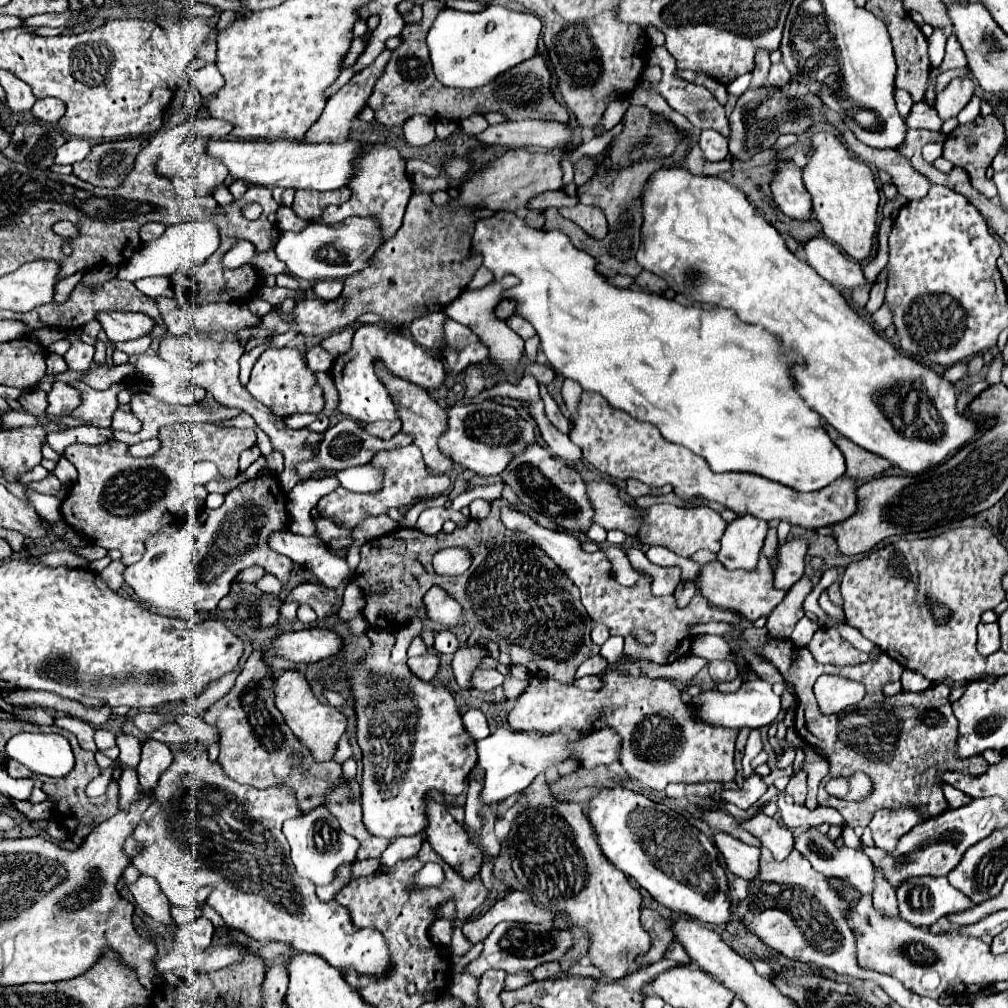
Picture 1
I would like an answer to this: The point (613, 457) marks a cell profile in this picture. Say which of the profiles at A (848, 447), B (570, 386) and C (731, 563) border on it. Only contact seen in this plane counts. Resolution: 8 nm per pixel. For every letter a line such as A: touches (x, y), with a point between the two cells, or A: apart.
A: touches (851, 478)
B: touches (577, 405)
C: touches (754, 515)

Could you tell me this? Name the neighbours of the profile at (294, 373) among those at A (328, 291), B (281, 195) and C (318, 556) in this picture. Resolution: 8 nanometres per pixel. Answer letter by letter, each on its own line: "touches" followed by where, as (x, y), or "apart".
A: apart
B: apart
C: apart

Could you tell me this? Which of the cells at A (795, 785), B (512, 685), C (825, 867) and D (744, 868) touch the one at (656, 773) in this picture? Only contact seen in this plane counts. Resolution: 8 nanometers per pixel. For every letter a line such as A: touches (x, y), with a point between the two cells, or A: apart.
A: apart
B: touches (521, 692)
C: apart
D: apart

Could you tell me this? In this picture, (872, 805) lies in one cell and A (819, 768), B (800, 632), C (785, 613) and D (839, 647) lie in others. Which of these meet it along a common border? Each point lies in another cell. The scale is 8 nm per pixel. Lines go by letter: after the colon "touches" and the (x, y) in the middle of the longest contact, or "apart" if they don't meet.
A: touches (817, 792)
B: touches (795, 645)
C: touches (773, 637)
D: touches (812, 657)

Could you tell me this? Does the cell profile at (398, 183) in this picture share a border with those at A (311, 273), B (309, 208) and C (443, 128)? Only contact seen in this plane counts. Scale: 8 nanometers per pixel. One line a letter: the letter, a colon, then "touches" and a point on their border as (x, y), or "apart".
A: touches (359, 216)
B: touches (337, 204)
C: apart

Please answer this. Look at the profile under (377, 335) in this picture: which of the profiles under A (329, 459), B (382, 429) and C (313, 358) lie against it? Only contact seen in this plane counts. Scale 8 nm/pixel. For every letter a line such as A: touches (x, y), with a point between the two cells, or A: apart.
A: touches (354, 420)
B: touches (382, 421)
C: touches (332, 366)

